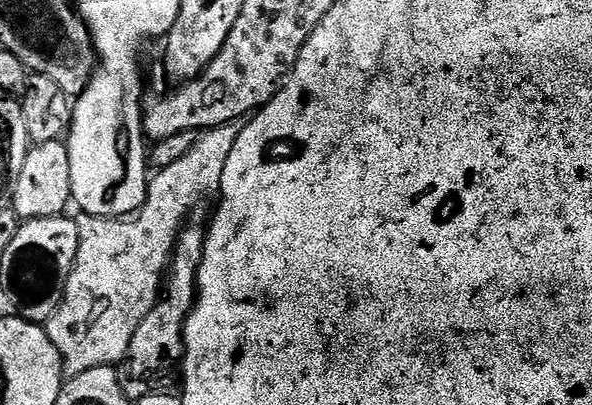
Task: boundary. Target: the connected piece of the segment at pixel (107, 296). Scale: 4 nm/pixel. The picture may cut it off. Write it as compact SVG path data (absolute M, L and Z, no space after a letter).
M233 122L204 130L196 138L193 149L189 149L189 153L185 153L181 161L173 161L173 165L156 170L150 176L145 201L134 215L117 219L83 215L78 220L79 244L75 264L63 286L59 307L45 324L47 336L63 358L64 376L80 375L98 367L115 367L126 359L129 341L133 341L137 325L145 321L153 305L161 298L167 265L175 251L175 240L188 222L187 214L198 203L205 202L210 195L214 196L218 192L221 177L225 173L225 161L229 161L229 153L237 141L239 129L240 124Z

